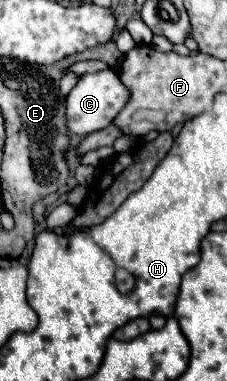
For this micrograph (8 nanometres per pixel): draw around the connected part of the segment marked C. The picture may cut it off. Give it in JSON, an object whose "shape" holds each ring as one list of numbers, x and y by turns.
{"shape":[[103,70,103,72,81,76,79,84,67,96,69,132,87,136,91,132,107,128,115,120,115,116,121,112,121,108,127,104,127,100,129,100,129,90,125,88,125,84,121,84,115,70]]}

